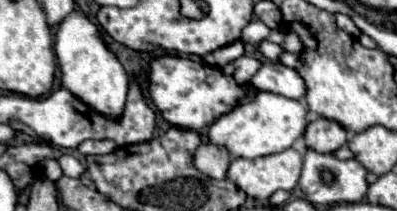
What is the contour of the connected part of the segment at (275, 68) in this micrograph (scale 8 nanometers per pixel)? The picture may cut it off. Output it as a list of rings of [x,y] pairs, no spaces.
[[[265,62],[261,70],[251,78],[251,84],[257,90],[267,90],[293,100],[301,100],[307,92],[305,80],[299,76],[299,72],[277,62]]]

